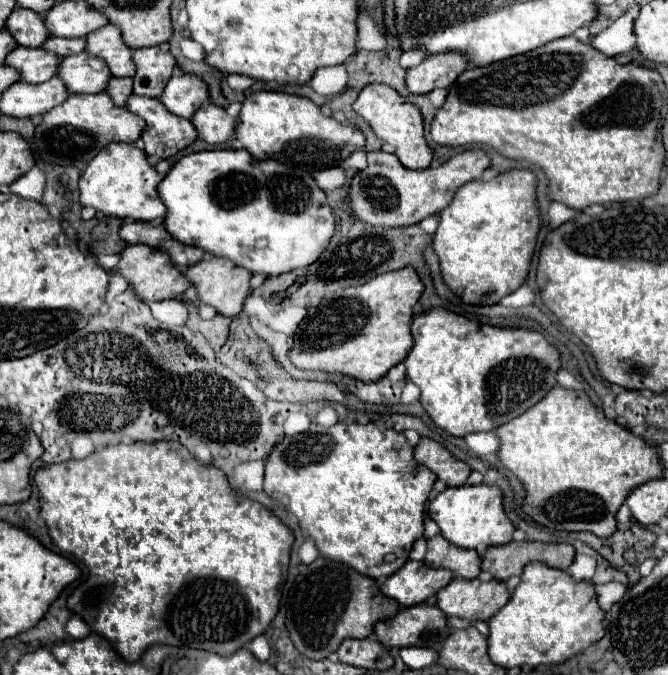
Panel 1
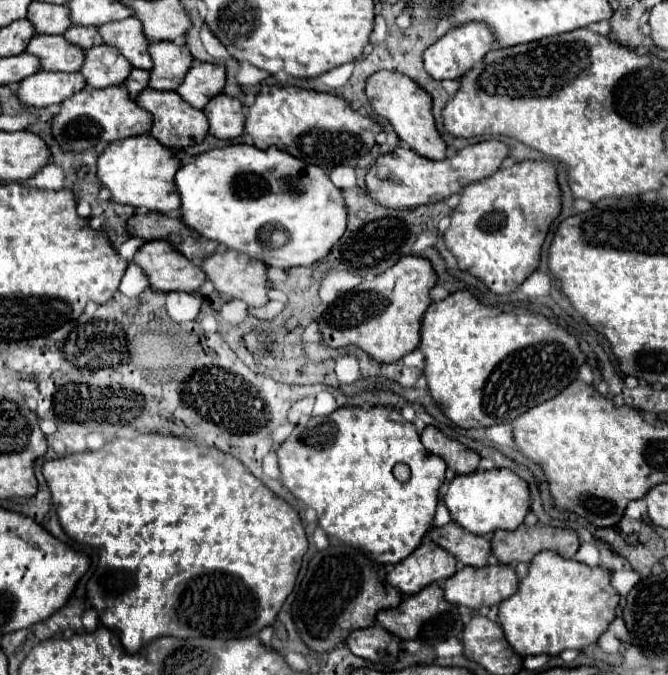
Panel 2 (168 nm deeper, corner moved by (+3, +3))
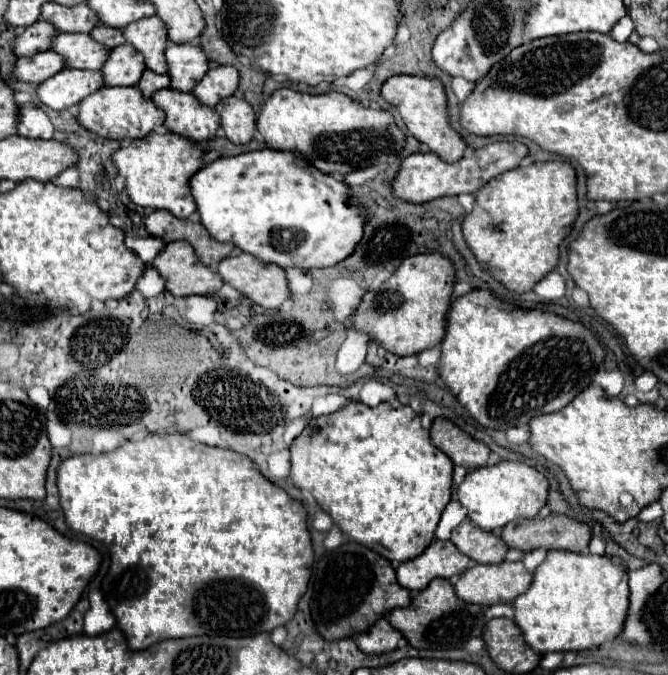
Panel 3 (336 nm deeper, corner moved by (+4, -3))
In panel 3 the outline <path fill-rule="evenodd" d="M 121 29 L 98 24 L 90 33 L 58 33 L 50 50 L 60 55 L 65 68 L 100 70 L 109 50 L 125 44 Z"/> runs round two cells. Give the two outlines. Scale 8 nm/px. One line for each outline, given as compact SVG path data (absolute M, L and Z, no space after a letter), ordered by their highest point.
M98 24L88 34L94 41L104 45L106 49L110 50L119 45L125 44L125 38L121 34L121 29L107 27L107 25Z
M58 33L51 40L50 50L60 55L65 68L100 70L109 50L88 33Z

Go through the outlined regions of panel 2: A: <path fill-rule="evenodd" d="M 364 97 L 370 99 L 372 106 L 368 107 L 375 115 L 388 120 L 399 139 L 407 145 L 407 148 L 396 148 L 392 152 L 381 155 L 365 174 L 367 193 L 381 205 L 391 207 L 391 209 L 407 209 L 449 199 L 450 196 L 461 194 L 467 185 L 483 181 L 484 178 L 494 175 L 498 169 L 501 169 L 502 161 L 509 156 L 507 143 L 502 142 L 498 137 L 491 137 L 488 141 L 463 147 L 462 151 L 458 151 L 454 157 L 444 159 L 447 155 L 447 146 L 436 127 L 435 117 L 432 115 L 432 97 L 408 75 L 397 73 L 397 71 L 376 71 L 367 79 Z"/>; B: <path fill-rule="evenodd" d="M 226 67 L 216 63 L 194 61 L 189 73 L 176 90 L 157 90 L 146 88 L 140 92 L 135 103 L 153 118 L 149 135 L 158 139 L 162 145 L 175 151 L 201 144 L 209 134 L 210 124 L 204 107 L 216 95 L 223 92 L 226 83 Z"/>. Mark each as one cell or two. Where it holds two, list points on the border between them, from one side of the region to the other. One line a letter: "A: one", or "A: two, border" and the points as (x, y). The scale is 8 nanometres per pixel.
A: two, border (407, 148), (409, 147), (428, 158), (443, 159)
B: two, border (175, 90), (190, 105), (203, 110)

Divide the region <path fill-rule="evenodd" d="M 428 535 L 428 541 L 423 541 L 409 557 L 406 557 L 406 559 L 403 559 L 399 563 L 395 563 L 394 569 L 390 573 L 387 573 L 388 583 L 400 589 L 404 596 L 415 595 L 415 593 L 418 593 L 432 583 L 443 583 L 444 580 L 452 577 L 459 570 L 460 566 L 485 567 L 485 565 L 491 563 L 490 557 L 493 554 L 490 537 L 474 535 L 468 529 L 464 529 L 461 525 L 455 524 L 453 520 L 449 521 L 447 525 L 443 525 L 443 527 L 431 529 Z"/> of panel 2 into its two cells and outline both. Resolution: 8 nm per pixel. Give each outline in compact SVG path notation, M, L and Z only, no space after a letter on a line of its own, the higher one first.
M453 520L443 527L431 529L428 535L439 547L449 551L461 566L485 567L491 563L490 537L474 535Z
M431 539L423 541L409 557L394 564L387 581L404 596L415 595L432 583L443 583L460 568L455 557Z

